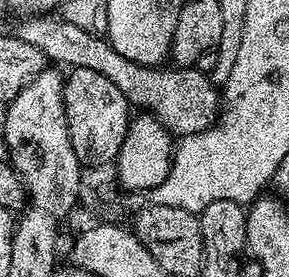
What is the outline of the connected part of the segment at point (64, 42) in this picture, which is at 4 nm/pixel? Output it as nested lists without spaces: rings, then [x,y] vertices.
[[[27,16],[17,29],[17,36],[25,44],[33,44],[42,52],[44,59],[51,58],[60,67],[93,68],[101,72],[105,80],[121,88],[121,96],[127,98],[132,107],[152,114],[172,135],[196,134],[216,125],[221,109],[221,94],[210,77],[194,68],[154,68],[141,66],[131,60],[125,60],[117,48],[106,37],[96,36],[69,24],[62,16]]]

